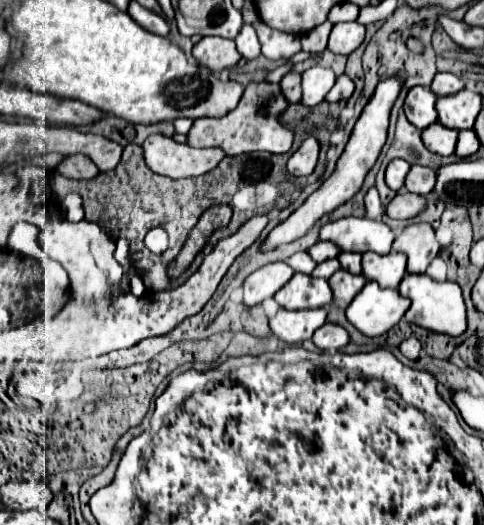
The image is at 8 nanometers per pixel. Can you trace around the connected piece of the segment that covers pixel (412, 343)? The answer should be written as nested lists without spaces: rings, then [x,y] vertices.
[[[410,337],[410,339],[406,339],[406,341],[400,343],[400,351],[408,359],[418,359],[418,355],[420,355],[420,341],[414,339],[414,337]]]

